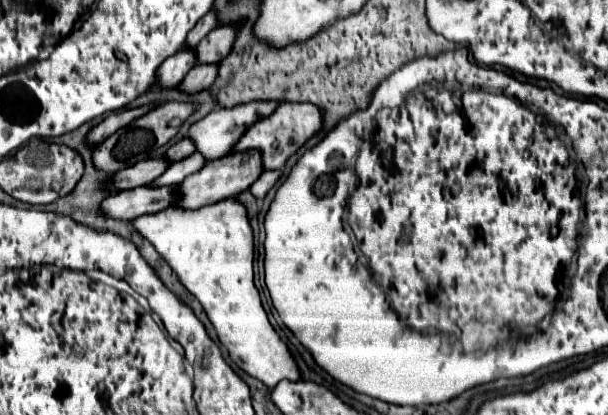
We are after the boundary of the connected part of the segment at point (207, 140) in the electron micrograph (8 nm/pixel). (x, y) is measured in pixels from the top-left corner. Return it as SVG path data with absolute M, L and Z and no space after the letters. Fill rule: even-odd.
M265 101L237 105L235 109L215 109L201 121L193 123L187 137L203 157L219 159L231 151L231 147L239 141L251 123L269 115L275 107L277 105L267 105Z

